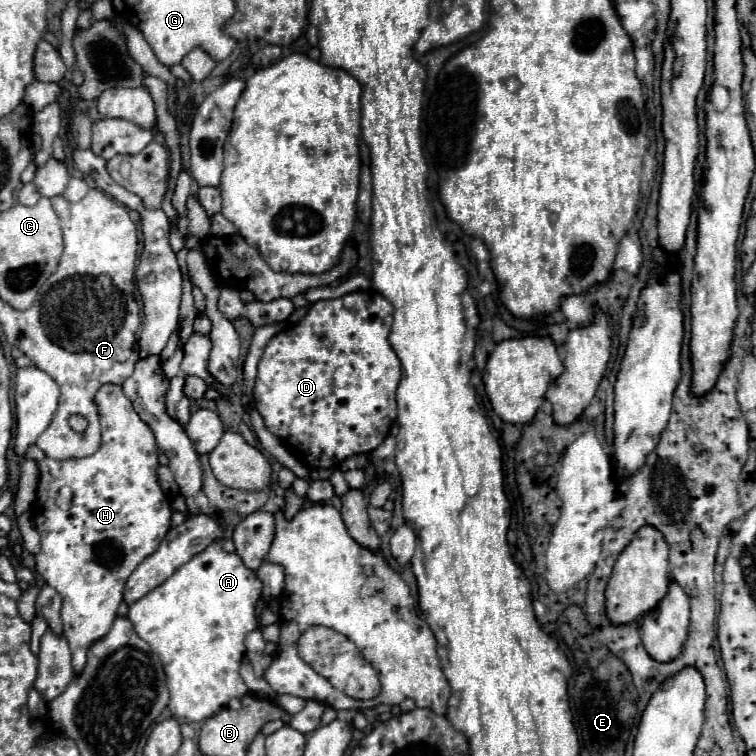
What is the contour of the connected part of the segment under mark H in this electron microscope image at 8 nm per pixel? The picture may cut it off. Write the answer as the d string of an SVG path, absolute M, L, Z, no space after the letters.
M103 384L97 390L95 404L103 428L101 448L93 456L79 460L43 458L37 462L39 486L35 500L35 528L41 534L41 552L35 556L35 570L63 598L63 636L69 642L75 672L83 670L87 648L109 632L123 600L127 578L159 548L171 528L171 504L157 482L159 450L151 428L139 418L117 384Z

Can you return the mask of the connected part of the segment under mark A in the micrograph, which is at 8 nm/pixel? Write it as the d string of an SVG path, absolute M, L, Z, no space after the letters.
M213 542L177 568L161 586L129 606L127 616L135 632L161 658L173 716L203 722L225 708L231 698L243 698L249 692L239 668L245 636L257 628L255 602L261 588L261 580L245 568L237 554L229 554L219 542Z

